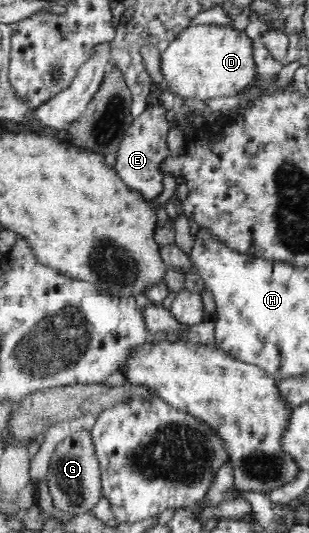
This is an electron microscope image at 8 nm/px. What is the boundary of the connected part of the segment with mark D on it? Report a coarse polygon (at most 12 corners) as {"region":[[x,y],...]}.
{"region":[[191,25],[161,53],[161,88],[182,99],[236,96],[253,41]]}

